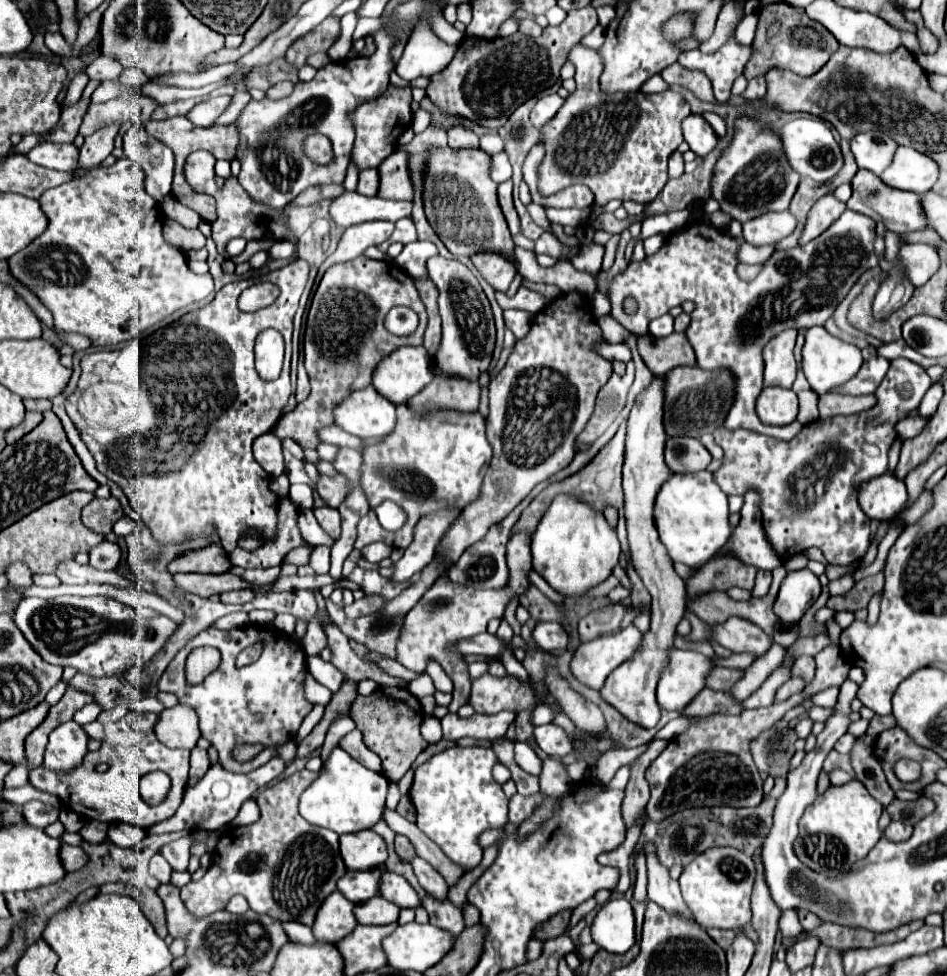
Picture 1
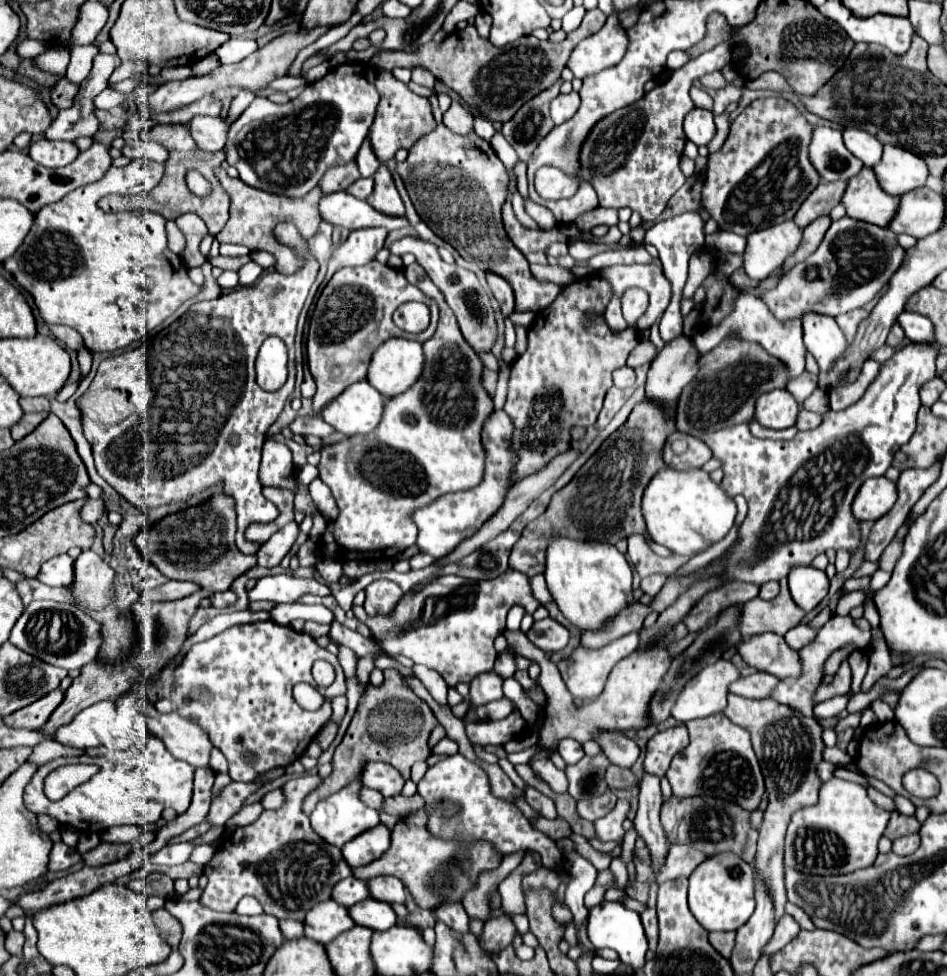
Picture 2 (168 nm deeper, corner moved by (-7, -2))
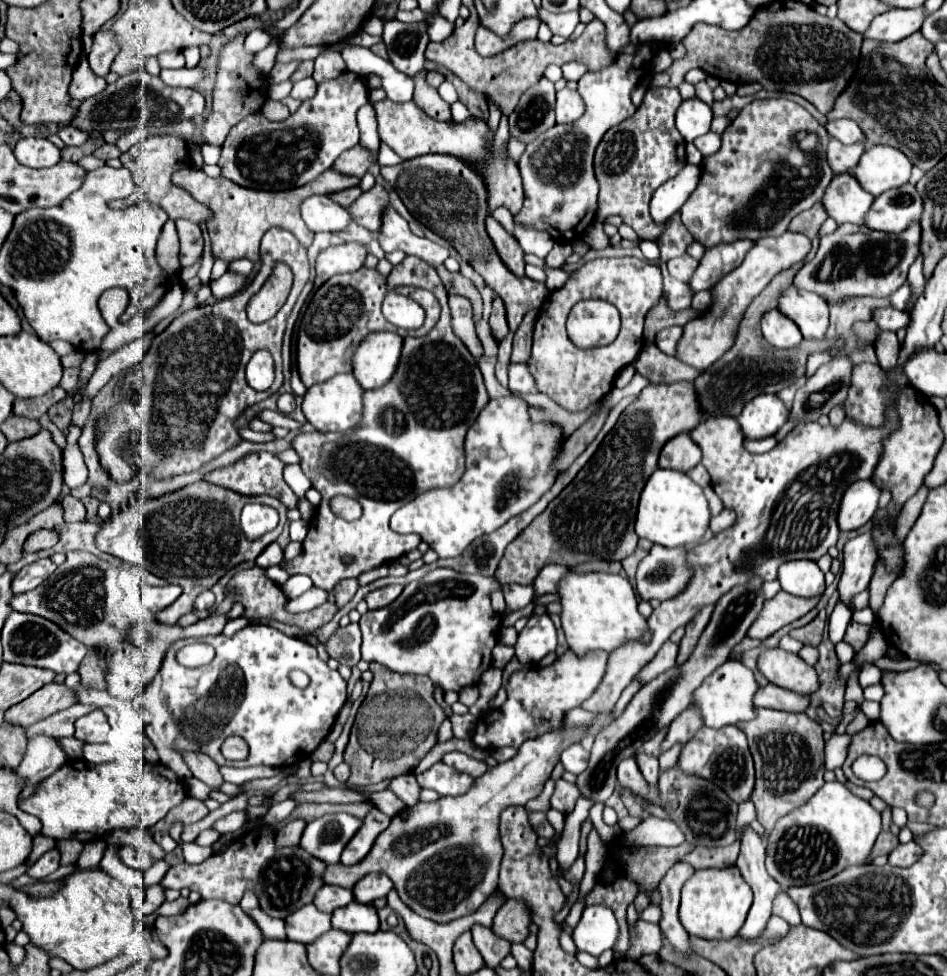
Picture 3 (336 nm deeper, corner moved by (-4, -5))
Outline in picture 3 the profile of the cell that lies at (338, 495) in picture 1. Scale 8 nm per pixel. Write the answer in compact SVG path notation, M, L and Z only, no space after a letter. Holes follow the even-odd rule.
M407 256L401 264L397 264L391 274L387 276L387 282L391 288L395 286L415 286L425 288L433 292L441 304L441 318L435 324L435 328L423 336L423 338L405 338L401 364L391 378L391 382L377 390L367 390L363 394L363 420L361 426L355 432L347 432L341 436L333 434L299 434L293 442L293 448L301 456L301 468L313 482L313 488L321 492L323 500L319 508L315 510L315 516L311 520L307 538L303 540L303 552L293 562L283 562L285 570L289 574L307 574L315 586L331 592L331 588L337 584L337 580L343 578L355 578L361 572L367 572L375 566L381 566L385 560L395 560L409 550L415 550L421 538L417 534L397 534L389 528L389 518L393 512L401 506L405 506L409 500L419 496L421 492L427 492L429 488L449 488L461 480L465 474L465 434L471 428L473 420L477 420L479 412L489 402L489 394L483 384L481 370L477 368L477 360L467 352L465 344L455 336L451 328L451 312L447 304L447 290L437 276L437 272L425 264L417 256ZM341 442L341 444L339 444ZM333 496L349 496L355 498L363 506L363 516L355 522L341 520L331 512L331 498ZM351 556L351 562L347 564L343 558Z

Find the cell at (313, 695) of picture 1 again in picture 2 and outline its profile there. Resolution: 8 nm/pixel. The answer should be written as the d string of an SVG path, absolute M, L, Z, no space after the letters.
M338 696L332 701L332 716L331 719L336 723L340 724L344 719L344 713L347 710L348 701L346 696Z

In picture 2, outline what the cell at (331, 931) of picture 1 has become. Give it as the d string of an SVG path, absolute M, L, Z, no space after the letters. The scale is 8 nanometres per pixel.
M322 901L314 905L304 919L304 935L322 945L332 941L342 931L354 927L354 921L348 917L348 909L336 905L336 901Z

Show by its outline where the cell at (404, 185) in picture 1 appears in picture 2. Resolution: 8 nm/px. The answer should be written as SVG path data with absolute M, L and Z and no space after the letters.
M384 165L374 175L374 191L366 199L366 203L380 213L386 213L386 215L392 215L392 217L404 217L402 199L400 199L396 187L394 187L390 171Z

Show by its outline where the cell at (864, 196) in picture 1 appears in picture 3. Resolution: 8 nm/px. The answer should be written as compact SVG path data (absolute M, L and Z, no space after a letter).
M837 174L833 176L829 188L825 190L823 204L827 214L837 224L863 224L865 212L869 212L873 204L873 196L861 188L855 176L851 174Z

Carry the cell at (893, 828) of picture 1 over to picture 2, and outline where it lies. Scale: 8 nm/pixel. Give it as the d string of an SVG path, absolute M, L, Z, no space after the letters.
M914 833L914 835L908 835L908 837L900 837L892 843L892 853L896 855L910 855L914 853L916 849L920 847L920 835Z

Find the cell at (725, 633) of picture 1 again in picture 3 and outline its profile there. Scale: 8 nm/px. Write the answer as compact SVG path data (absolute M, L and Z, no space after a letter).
M765 648L757 658L759 672L781 688L789 688L799 694L811 694L819 688L815 668L805 664L797 654L777 648Z

